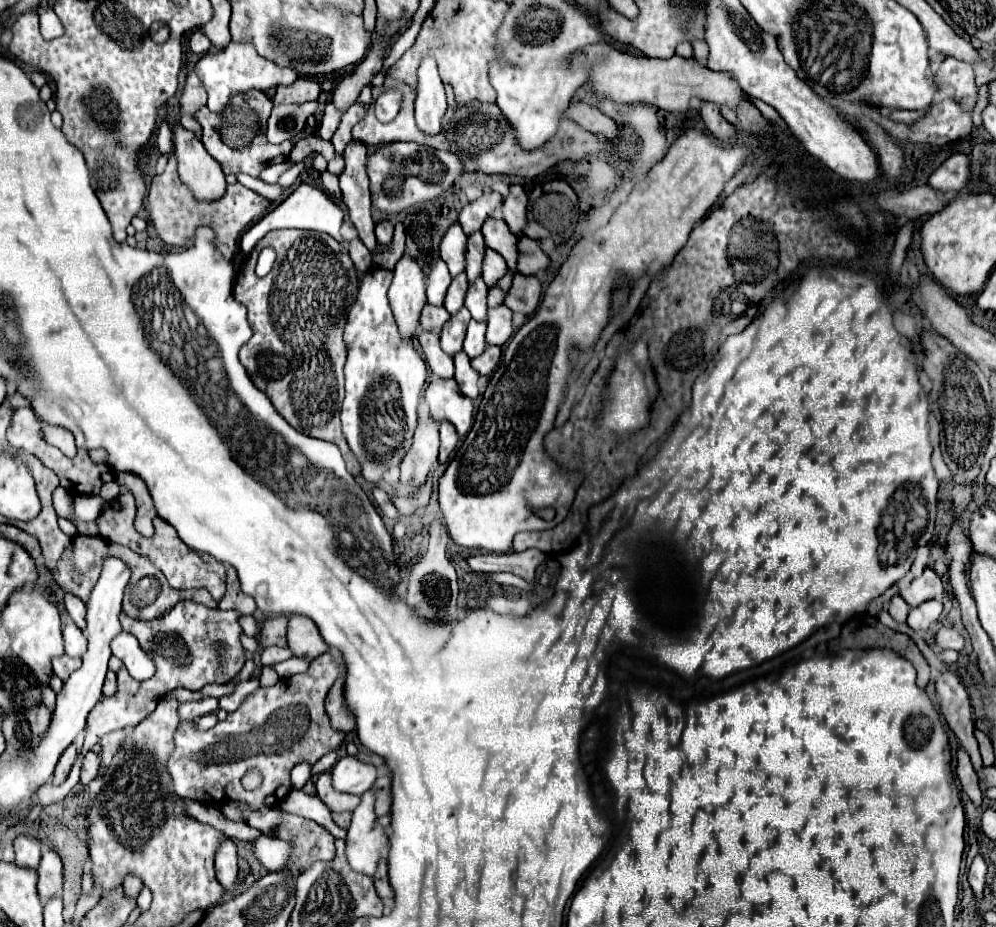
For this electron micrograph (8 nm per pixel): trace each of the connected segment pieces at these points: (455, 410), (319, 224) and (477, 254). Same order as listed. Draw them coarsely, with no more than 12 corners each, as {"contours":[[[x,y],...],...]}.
{"contours":[[[431,378],[425,398],[435,420],[459,436],[473,424],[473,400],[453,378]],[[301,182],[241,236],[241,252],[271,230],[301,228],[339,244],[343,210],[311,182]],[[479,230],[469,234],[465,274],[469,282],[481,274],[485,246]]]}

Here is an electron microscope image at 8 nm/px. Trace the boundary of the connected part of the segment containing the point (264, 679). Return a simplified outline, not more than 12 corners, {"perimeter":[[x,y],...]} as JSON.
{"perimeter":[[263,666],[259,676],[261,686],[277,684],[273,666]]}

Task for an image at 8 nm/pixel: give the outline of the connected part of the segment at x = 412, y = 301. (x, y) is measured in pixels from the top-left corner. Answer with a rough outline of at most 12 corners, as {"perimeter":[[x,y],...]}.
{"perimeter":[[411,256],[393,270],[389,302],[405,338],[419,330],[425,274]]}

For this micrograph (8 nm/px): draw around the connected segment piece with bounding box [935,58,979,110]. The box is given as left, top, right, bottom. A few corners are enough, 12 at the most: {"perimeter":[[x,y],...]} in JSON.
{"perimeter":[[945,58],[935,84],[951,84],[955,100],[971,110],[977,102],[973,66]]}

